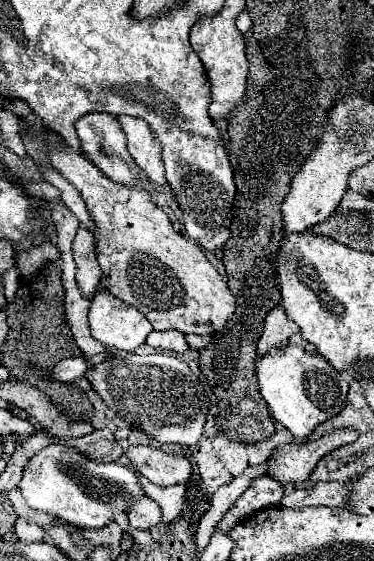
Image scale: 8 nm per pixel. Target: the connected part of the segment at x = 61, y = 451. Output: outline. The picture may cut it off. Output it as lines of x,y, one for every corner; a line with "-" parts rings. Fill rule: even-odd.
60,443
44,447
24,465
18,487
30,507
80,529
104,527
116,513
126,511
126,501
144,495
138,477
128,467
118,463
96,463
86,459
78,449

